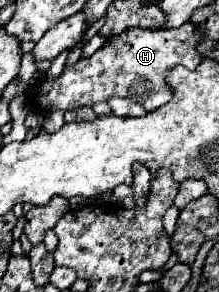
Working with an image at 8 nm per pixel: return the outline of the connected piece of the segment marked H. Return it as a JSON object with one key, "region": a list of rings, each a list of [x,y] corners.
{"region":[[[185,23],[177,29],[127,29],[115,37],[111,37],[101,49],[97,49],[91,57],[79,59],[75,65],[63,69],[63,73],[51,83],[51,79],[43,77],[37,85],[37,109],[45,111],[69,111],[77,107],[91,107],[101,101],[109,101],[111,97],[127,97],[135,103],[143,105],[145,111],[155,111],[165,105],[173,91],[165,83],[165,75],[175,65],[185,65],[195,69],[201,63],[201,55],[197,53],[199,33],[191,23]]]}

